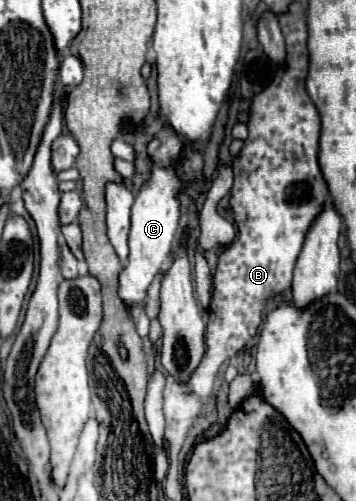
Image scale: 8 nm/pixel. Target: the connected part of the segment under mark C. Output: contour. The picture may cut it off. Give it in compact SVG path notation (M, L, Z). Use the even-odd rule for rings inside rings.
M168 127L160 129L154 135L152 143L148 145L148 155L154 163L152 175L150 175L148 183L144 183L144 187L136 195L136 201L132 207L132 225L130 225L130 237L128 237L130 255L120 273L120 285L118 285L118 297L128 311L144 307L148 287L152 285L154 277L162 271L162 265L166 265L174 235L178 231L180 205L178 205L176 193L180 187L180 181L174 175L174 169L170 163L180 155L180 151L182 151L182 141Z

